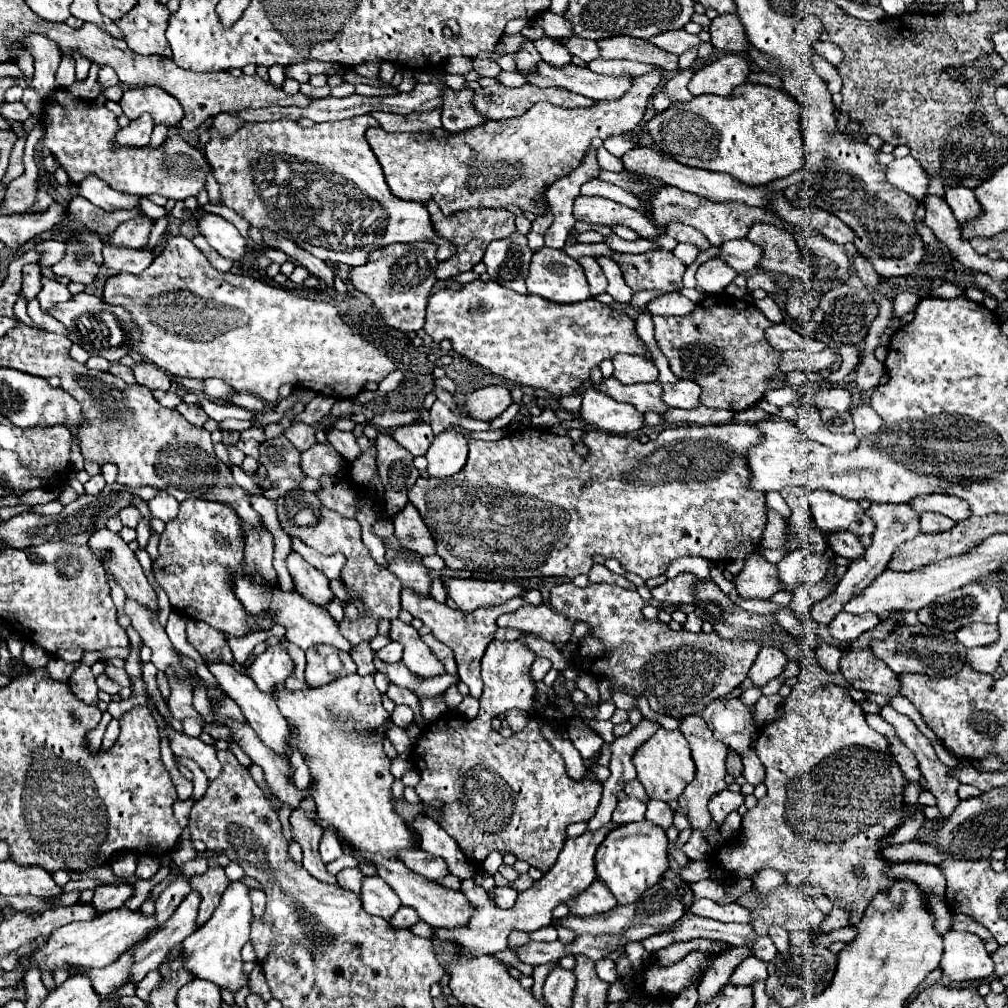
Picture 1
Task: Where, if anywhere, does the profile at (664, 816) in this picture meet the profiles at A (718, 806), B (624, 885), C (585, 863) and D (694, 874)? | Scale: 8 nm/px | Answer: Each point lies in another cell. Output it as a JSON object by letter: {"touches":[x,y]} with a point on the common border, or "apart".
{"A":"apart","B":{"touches":[655,824]},"C":"apart","D":"apart"}

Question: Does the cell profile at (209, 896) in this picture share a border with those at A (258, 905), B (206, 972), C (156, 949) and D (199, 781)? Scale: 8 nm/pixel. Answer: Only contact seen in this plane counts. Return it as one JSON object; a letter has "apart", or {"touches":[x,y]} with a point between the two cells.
{"A":"apart","B":{"touches":[218,905]},"C":{"touches":[198,906]},"D":"apart"}

